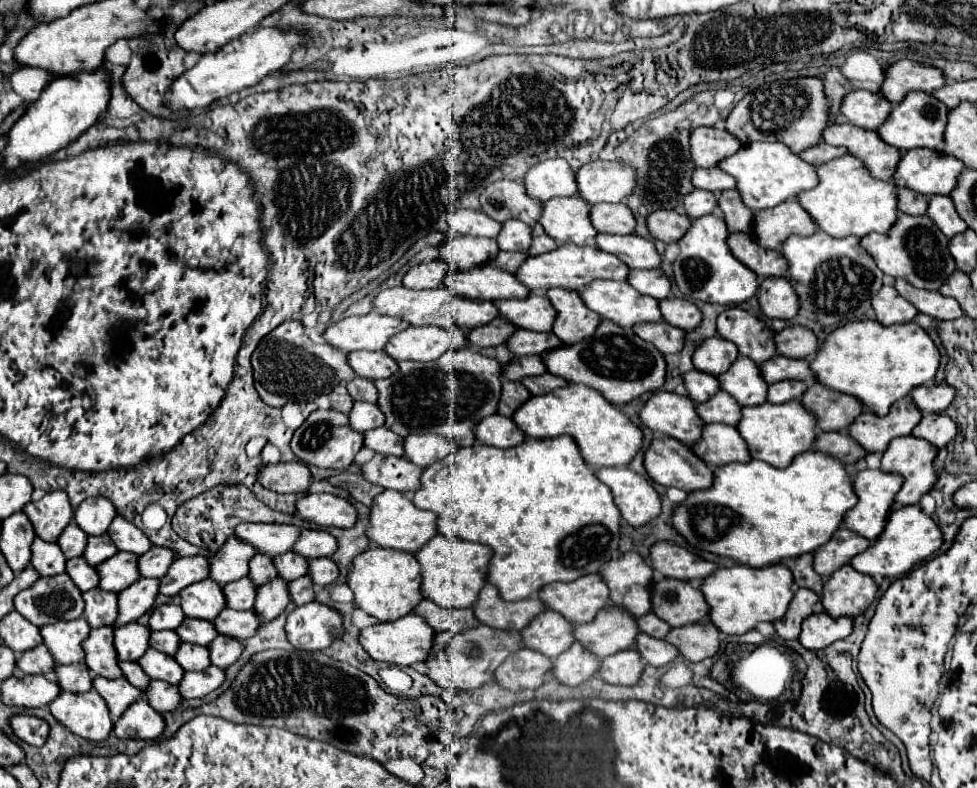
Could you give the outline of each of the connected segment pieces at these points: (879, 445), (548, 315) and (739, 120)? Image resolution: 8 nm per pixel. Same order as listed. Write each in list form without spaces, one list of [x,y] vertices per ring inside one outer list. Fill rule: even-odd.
[[[910,397],[900,399],[890,407],[890,413],[886,417],[876,417],[870,411],[864,411],[854,419],[854,423],[848,429],[848,435],[858,439],[862,447],[870,453],[884,453],[886,445],[902,435],[910,435],[914,425],[922,419],[922,413],[912,403]]]
[[[530,293],[526,299],[498,299],[498,313],[510,319],[518,329],[530,331],[552,331],[552,323],[556,319],[556,311],[546,295]],[[542,323],[542,325],[528,325]]]
[[[814,77],[764,83],[736,105],[726,119],[726,129],[742,143],[770,139],[784,143],[794,153],[814,147],[822,139],[822,129],[828,125],[828,99],[822,87],[822,81]]]

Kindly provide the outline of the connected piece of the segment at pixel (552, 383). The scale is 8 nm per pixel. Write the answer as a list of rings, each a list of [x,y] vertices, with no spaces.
[[[544,373],[544,375],[538,375],[538,377],[526,377],[526,379],[522,379],[522,385],[530,391],[530,395],[544,395],[544,393],[548,393],[552,389],[558,389],[558,387],[564,387],[568,383],[562,377]]]

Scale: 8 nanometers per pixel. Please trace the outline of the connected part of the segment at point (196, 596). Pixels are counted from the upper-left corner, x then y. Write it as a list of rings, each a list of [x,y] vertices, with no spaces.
[[[210,579],[186,587],[180,593],[180,601],[182,601],[180,607],[186,617],[206,619],[206,621],[212,621],[226,607],[222,587]]]

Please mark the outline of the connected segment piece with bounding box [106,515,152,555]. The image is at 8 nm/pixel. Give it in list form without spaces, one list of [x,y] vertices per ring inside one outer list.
[[[120,515],[112,521],[112,525],[108,527],[106,533],[110,535],[110,539],[114,541],[118,551],[142,555],[152,547],[150,539],[134,523],[130,523],[128,519],[124,519]]]

